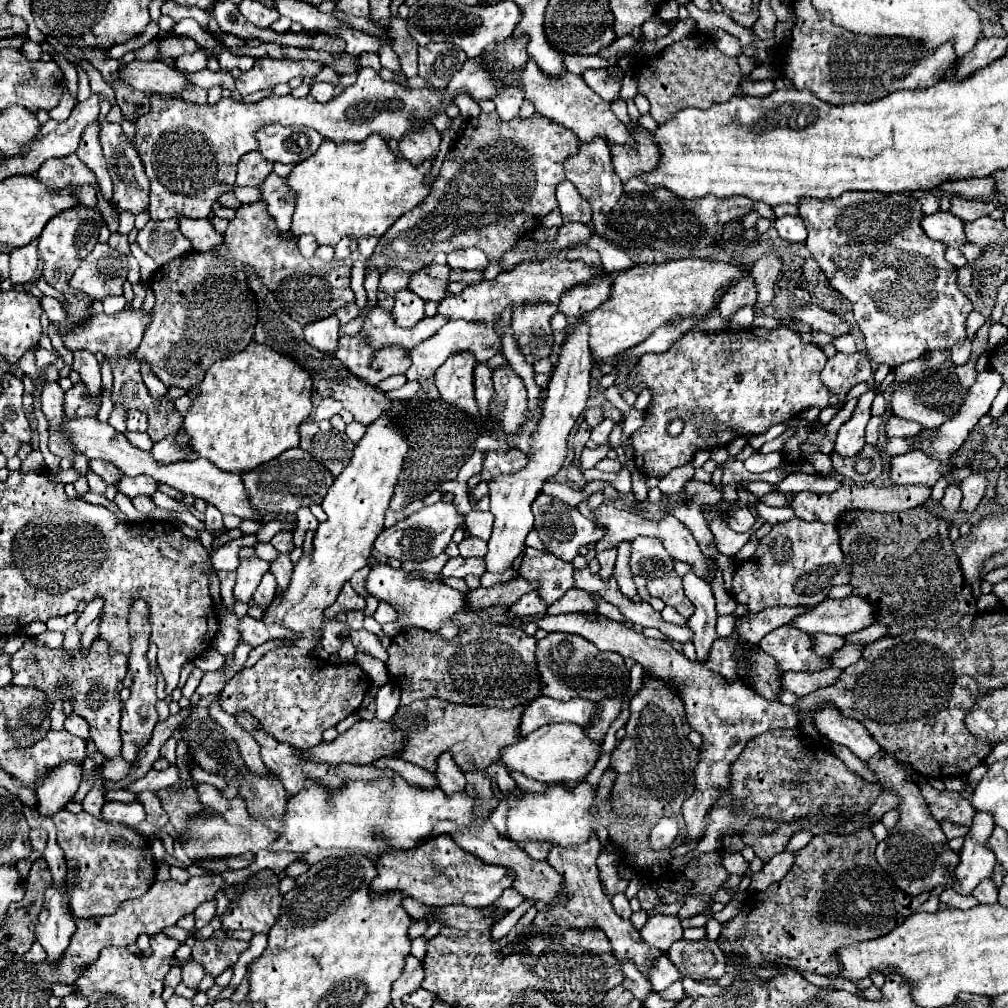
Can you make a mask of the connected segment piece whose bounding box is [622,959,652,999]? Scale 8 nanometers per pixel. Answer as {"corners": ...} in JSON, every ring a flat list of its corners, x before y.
{"corners":[[622,961,622,971,624,971,624,983,622,987,626,987,636,999,644,999,652,989,650,983,646,981,646,977,636,969,634,961]]}

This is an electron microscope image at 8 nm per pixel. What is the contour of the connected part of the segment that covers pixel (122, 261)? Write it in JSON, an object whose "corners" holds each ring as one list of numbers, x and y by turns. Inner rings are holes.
{"corners":[[96,243,70,279,70,287,82,291,92,301,102,301,110,295,122,295,126,273,126,255,120,255,108,243]]}

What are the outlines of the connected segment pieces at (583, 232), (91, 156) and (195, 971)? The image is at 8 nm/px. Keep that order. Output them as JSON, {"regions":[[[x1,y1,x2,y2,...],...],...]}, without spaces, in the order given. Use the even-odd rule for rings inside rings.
{"regions":[[[564,223,558,229,556,241,554,243,540,243,540,247,570,247,572,243,580,243,586,241,588,235,592,235,592,227,584,225,584,223]],[[96,121,92,127,88,127,88,131,84,131,82,141,80,141,80,147,76,149,76,155,78,155,80,161,82,161,86,167,90,167,92,173,96,175,104,199,114,205,112,179,110,179,110,175,108,175,108,171,106,171,106,163,104,163,104,157,102,157,102,147,100,147,100,143,98,143,98,121]],[[188,961,184,967,182,967,182,981,188,985,188,987,198,987,198,983,202,981,204,977,204,969,194,963,194,961]]]}

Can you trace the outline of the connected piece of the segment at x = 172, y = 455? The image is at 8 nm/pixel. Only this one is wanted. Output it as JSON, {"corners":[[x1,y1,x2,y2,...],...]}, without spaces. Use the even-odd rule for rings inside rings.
{"corners":[[180,431,180,435,176,435,176,439,162,439,162,441,154,443,150,449,150,455,158,463,176,463,176,461,184,459,186,449,190,449,188,437,184,435,184,431]]}

